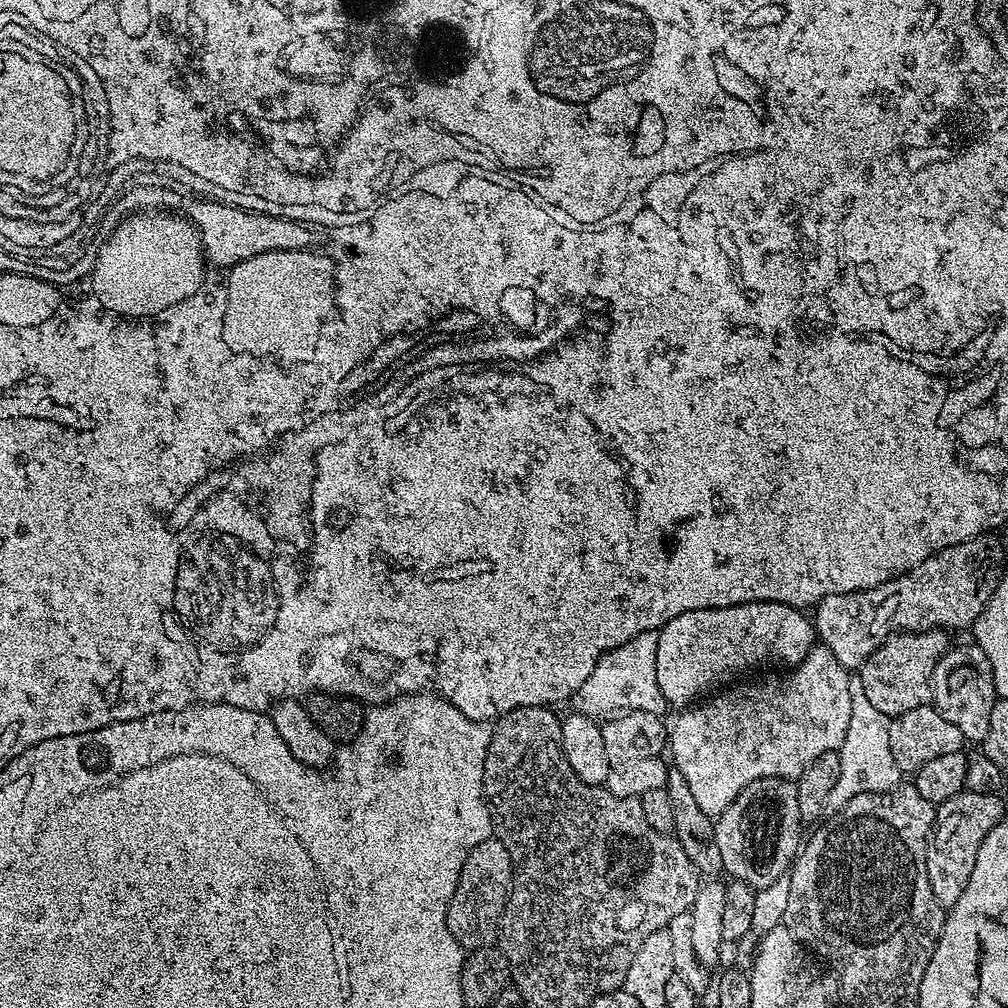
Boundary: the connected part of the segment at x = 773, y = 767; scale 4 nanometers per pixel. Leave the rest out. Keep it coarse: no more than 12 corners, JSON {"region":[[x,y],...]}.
{"region":[[828,648],[670,724],[671,763],[721,816],[799,778],[850,726]]}

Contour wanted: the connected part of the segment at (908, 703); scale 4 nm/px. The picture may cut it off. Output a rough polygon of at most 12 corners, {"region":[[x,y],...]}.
{"region":[[897,632],[858,669],[882,714],[918,707],[949,633]]}

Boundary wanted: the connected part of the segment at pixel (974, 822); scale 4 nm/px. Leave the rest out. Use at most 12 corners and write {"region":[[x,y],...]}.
{"region":[[959,792],[936,810],[926,874],[952,908],[990,830],[999,795]]}

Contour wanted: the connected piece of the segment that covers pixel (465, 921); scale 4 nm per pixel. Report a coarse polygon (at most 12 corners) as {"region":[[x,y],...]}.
{"region":[[486,838],[470,850],[444,910],[461,949],[491,948],[512,859]]}

